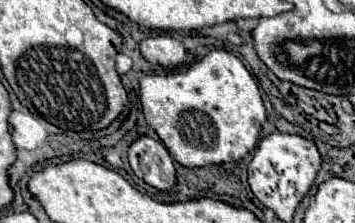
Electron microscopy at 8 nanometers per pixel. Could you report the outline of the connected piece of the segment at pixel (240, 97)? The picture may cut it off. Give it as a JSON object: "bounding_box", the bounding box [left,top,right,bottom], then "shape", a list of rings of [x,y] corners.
{"bounding_box":[140,50,266,168],"shape":[[[212,50],[184,72],[146,74],[140,80],[146,124],[160,136],[174,160],[186,168],[238,162],[258,144],[266,108],[254,76],[228,50]]]}

